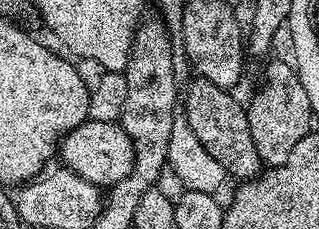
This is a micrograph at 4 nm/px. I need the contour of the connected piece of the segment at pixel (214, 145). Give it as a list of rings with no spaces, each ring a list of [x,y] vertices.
[[[197,76],[185,88],[181,100],[181,112],[190,130],[196,135],[207,153],[220,162],[228,175],[236,180],[246,182],[255,179],[262,171],[263,163],[253,144],[252,132],[249,130],[247,108],[233,96],[228,89],[219,88],[208,79]]]

